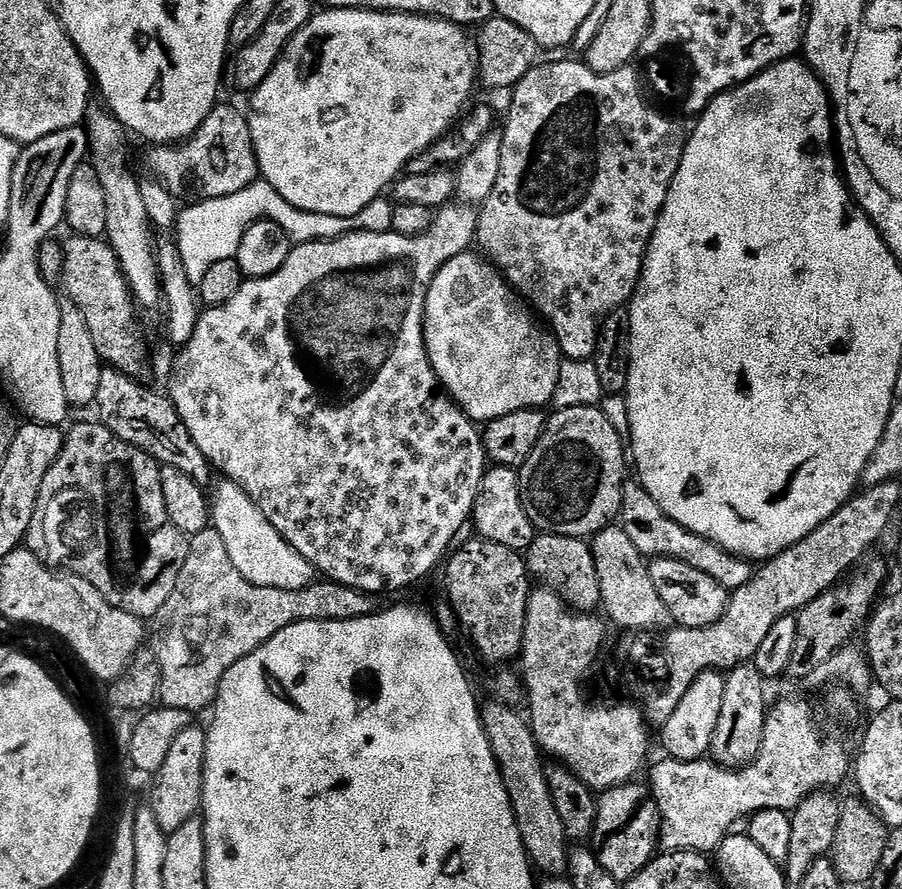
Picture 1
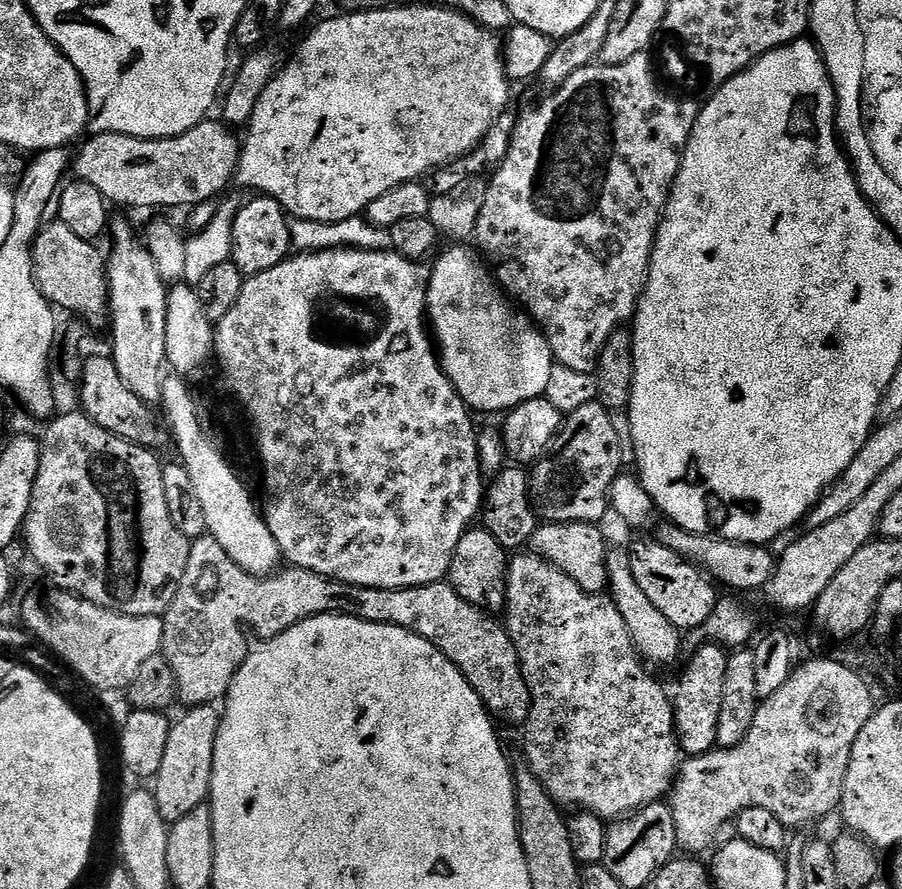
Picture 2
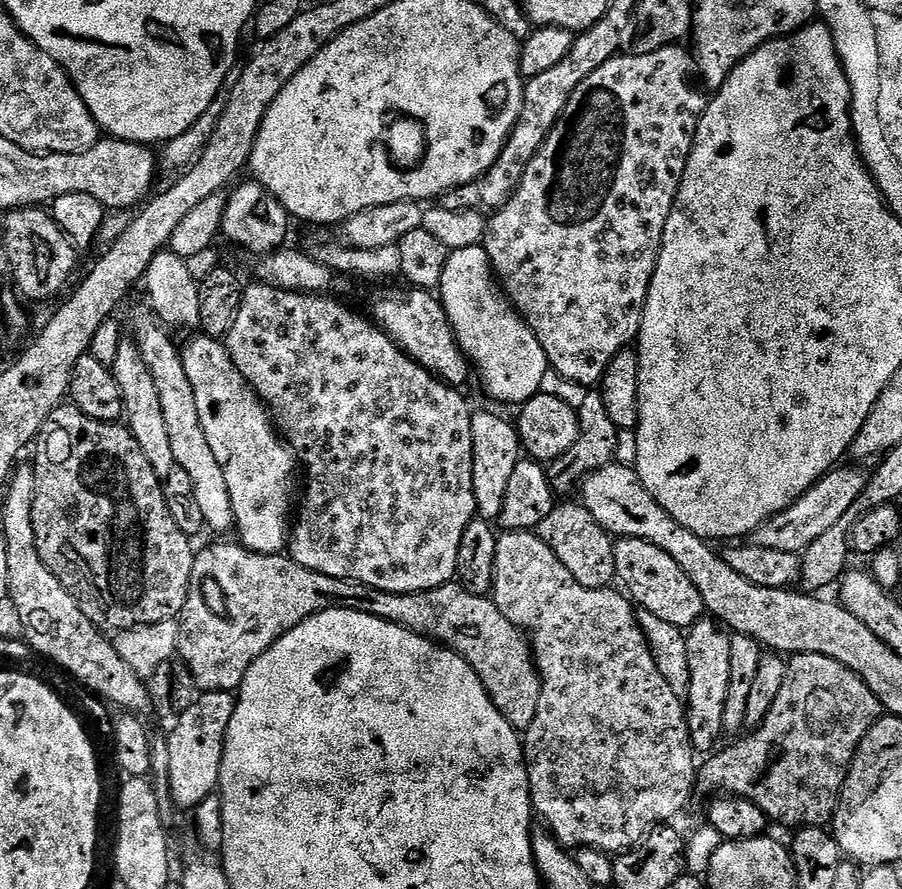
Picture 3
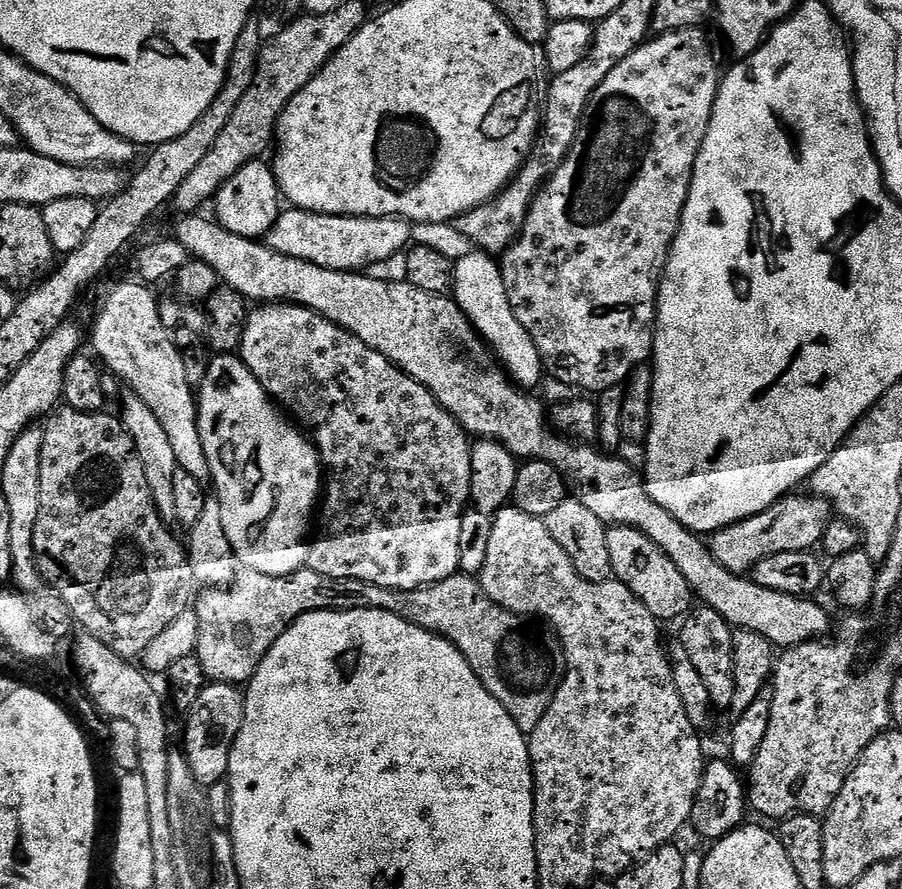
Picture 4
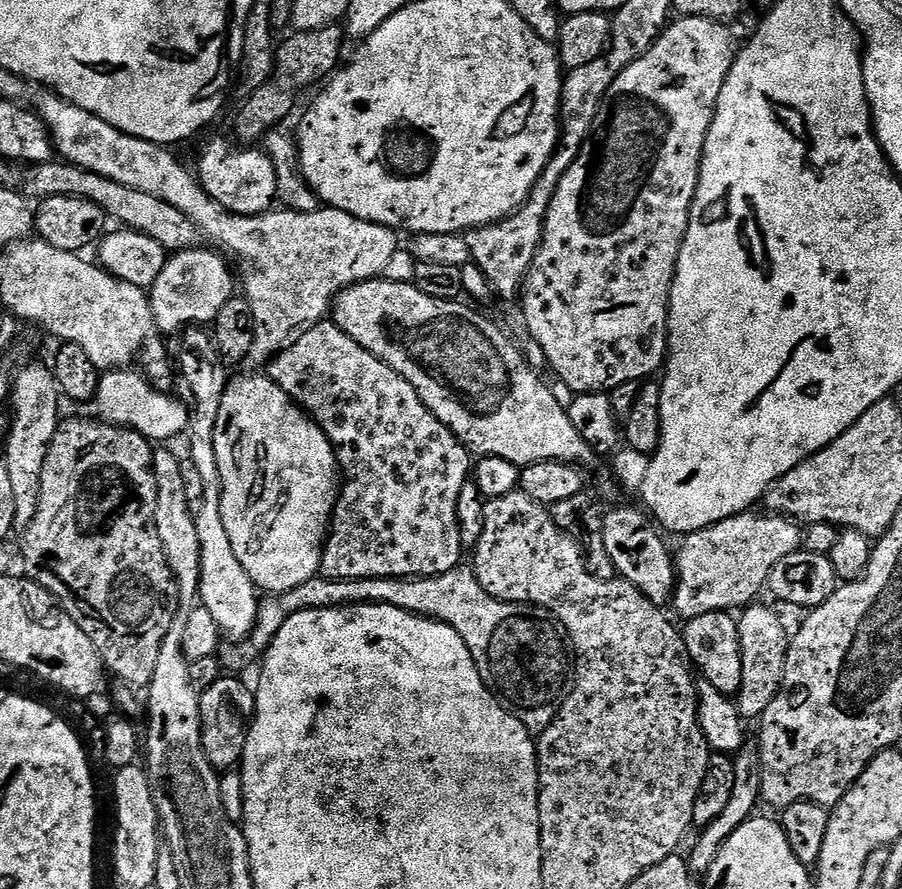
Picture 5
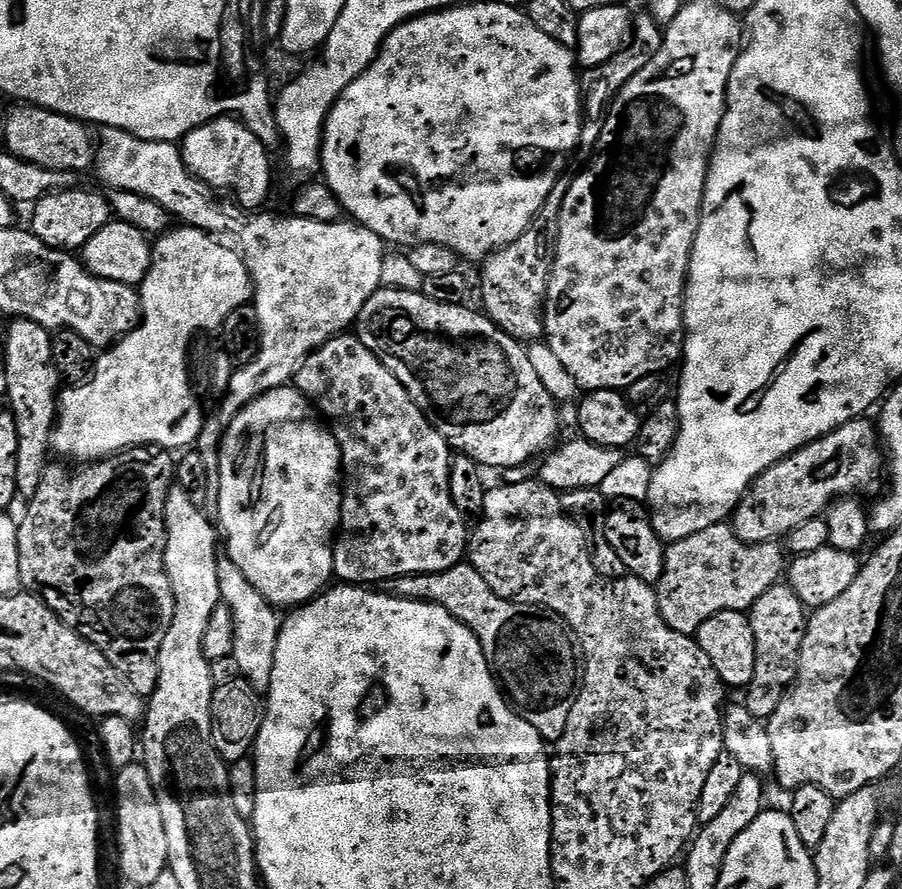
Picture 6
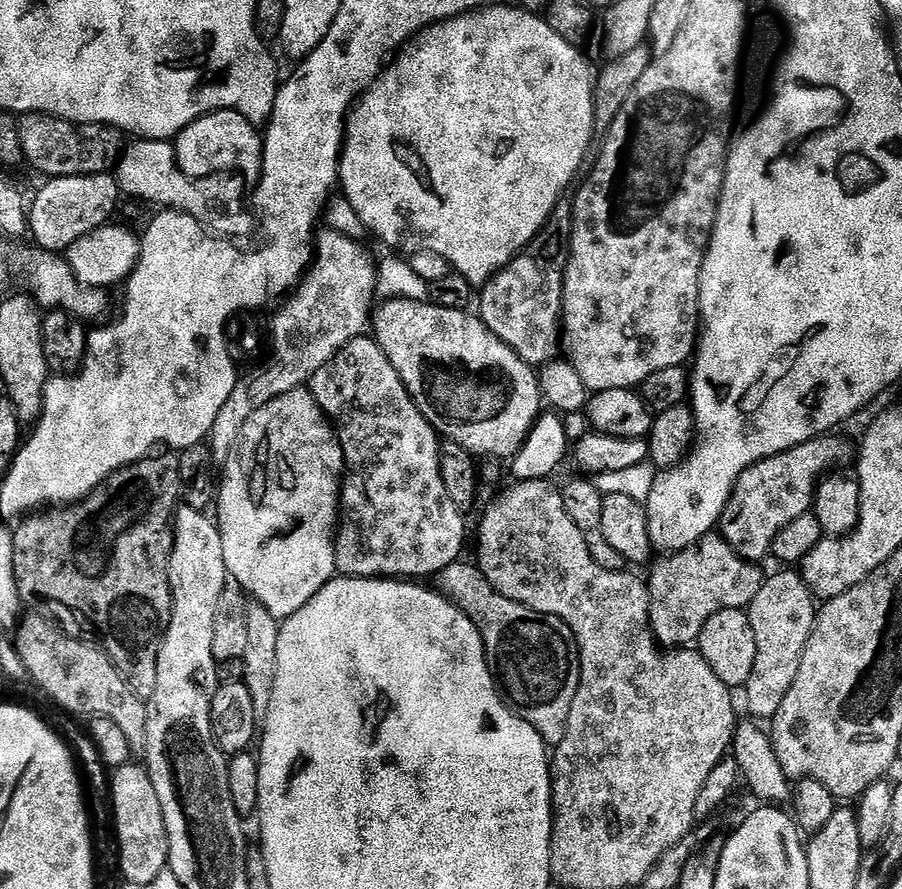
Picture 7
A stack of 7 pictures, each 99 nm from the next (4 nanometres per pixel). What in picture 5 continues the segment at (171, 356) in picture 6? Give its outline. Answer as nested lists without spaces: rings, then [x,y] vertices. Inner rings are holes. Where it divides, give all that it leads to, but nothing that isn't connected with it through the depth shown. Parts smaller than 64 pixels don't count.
[[[197,246],[187,248],[185,252],[173,252],[166,266],[162,266],[162,274],[158,274],[150,289],[152,317],[161,333],[176,334],[189,325],[211,325],[218,310],[232,299],[232,272],[227,262],[219,256],[221,253],[212,251],[207,252],[204,246]],[[108,370],[101,375],[100,388],[94,401],[94,407],[100,411],[97,412],[99,419],[133,428],[149,442],[172,442],[168,440],[187,429],[189,409],[175,395],[167,396],[169,393],[157,388],[147,376],[132,371]]]

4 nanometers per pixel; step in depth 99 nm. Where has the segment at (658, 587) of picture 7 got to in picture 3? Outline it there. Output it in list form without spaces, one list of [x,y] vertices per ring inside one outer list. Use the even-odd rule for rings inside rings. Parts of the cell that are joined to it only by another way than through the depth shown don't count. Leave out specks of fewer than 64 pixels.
[[[837,466],[827,472],[817,484],[810,486],[810,490],[803,492],[786,510],[762,522],[762,526],[758,526],[752,533],[751,543],[758,548],[768,548],[771,552],[802,554],[811,544],[818,542],[818,538],[822,538],[822,534],[826,534],[830,526],[838,523],[842,514],[846,514],[846,510],[854,506],[854,502],[858,502],[862,490],[868,484],[867,471],[844,467]]]

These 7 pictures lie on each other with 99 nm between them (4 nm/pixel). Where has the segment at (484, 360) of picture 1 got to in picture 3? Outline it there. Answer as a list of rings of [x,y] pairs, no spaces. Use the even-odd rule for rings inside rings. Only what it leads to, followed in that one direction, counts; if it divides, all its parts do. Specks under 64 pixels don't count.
[[[475,244],[449,251],[438,295],[440,305],[446,310],[446,318],[456,335],[456,341],[460,343],[460,349],[468,357],[471,367],[480,371],[480,380],[494,399],[501,400],[504,404],[519,406],[540,391],[543,375],[549,370],[548,359],[538,338],[532,333],[532,327],[504,295],[503,287],[496,273],[492,271],[492,263],[484,247]]]

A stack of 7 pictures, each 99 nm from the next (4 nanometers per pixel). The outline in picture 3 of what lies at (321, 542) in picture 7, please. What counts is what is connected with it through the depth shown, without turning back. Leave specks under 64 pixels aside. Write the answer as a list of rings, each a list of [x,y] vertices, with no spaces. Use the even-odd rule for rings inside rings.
[[[196,335],[188,345],[183,345],[184,365],[190,378],[190,386],[194,386],[202,434],[206,434],[210,451],[214,453],[214,458],[218,458],[222,474],[226,474],[234,528],[235,531],[240,531],[239,543],[252,552],[261,552],[267,556],[283,553],[290,540],[290,517],[293,515],[294,501],[298,496],[295,476],[295,472],[298,472],[297,458],[278,435],[278,429],[268,409],[264,407],[264,401],[248,385],[248,379],[234,364],[234,358],[230,358],[227,343],[214,336]]]

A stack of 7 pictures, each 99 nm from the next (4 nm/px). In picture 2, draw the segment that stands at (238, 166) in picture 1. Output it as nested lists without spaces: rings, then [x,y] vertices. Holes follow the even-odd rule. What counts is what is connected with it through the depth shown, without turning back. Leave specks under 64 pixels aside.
[[[204,119],[181,136],[165,136],[162,140],[143,140],[118,133],[89,135],[79,145],[80,153],[76,152],[74,156],[75,179],[90,182],[90,186],[98,189],[98,194],[102,194],[112,206],[125,204],[128,208],[180,208],[183,204],[195,206],[215,201],[215,196],[236,179],[242,144],[238,136],[236,140],[232,133],[235,131],[229,125],[212,119]]]

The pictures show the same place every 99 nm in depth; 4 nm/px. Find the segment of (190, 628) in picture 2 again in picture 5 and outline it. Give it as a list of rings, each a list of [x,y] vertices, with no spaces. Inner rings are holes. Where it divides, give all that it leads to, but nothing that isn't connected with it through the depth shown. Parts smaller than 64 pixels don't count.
[[[457,566],[437,576],[411,578],[317,578],[289,592],[265,595],[259,601],[259,620],[251,635],[222,656],[223,667],[229,673],[240,674],[248,660],[256,655],[257,659],[267,649],[284,623],[295,612],[303,612],[305,608],[322,610],[343,608],[345,604],[385,604],[413,612],[416,616],[428,616],[458,630],[458,638],[466,642],[470,658],[474,658],[474,666],[478,666],[478,674],[482,674],[482,682],[495,692],[504,709],[518,718],[527,732],[544,732],[572,692],[574,656],[566,630],[545,608],[536,608],[533,604],[511,604],[486,594],[475,571],[464,567]]]

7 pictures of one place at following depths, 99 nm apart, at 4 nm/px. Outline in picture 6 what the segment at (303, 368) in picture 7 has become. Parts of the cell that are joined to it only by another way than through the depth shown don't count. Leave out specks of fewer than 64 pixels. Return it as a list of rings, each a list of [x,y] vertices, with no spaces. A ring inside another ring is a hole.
[[[268,210],[261,211],[259,214],[252,214],[248,221],[240,228],[240,245],[238,251],[244,257],[244,264],[248,267],[248,272],[252,275],[252,291],[254,293],[254,307],[258,314],[258,326],[260,327],[260,349],[251,362],[235,369],[236,373],[228,380],[228,393],[224,396],[224,401],[220,404],[218,419],[220,423],[227,426],[237,414],[250,402],[257,400],[262,394],[266,394],[275,388],[283,388],[295,377],[300,365],[306,362],[306,358],[314,350],[318,350],[328,340],[333,340],[338,335],[347,333],[355,325],[358,314],[362,306],[368,299],[377,292],[382,286],[382,262],[386,255],[386,245],[374,230],[363,228],[361,224],[353,222],[348,218],[341,218],[334,222],[314,222],[304,216],[287,214],[288,216],[271,216]]]

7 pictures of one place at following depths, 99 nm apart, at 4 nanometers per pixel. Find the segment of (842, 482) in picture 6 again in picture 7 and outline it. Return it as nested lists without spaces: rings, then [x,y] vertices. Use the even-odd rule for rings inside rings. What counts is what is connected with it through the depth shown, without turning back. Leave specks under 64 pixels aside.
[[[828,434],[818,436],[782,454],[759,460],[736,479],[720,516],[718,532],[741,559],[760,562],[764,555],[767,557],[772,551],[772,539],[779,531],[813,507],[818,479],[836,460],[836,444],[832,438]]]

